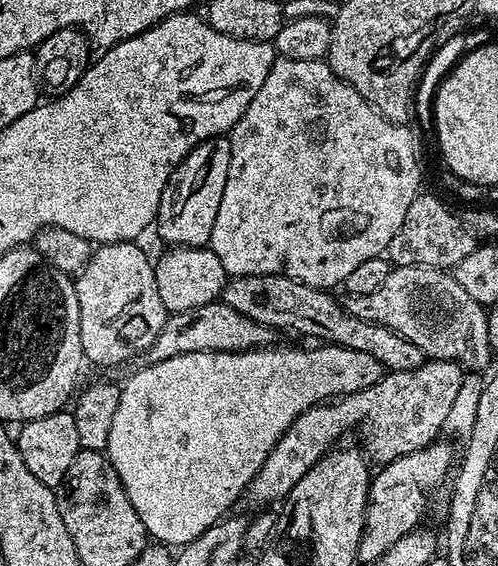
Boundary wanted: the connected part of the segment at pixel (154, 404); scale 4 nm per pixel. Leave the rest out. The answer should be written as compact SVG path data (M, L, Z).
M316 344L313 345L316 346L313 350L295 350L292 346L279 346L244 350L241 354L190 352L182 356L174 356L170 360L162 360L153 366L144 366L128 383L123 383L118 400L118 410L114 412L114 422L110 424L110 438L106 453L114 472L118 472L118 480L122 480L122 488L126 488L126 496L130 496L130 504L134 504L134 512L138 512L142 524L148 530L149 539L169 548L179 548L187 542L193 542L198 536L202 536L202 532L206 532L206 528L221 521L231 511L228 509L239 500L240 494L242 498L242 495L251 486L253 476L262 468L266 456L274 448L280 435L288 429L288 425L298 415L305 414L312 406L327 403L337 396L365 390L368 386L373 386L386 373L384 366L378 364L378 360L374 360L374 356L369 356L366 352L354 352L354 348Z

